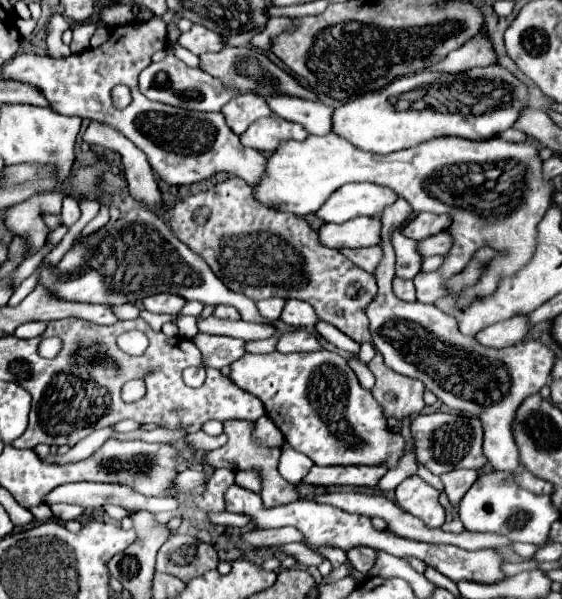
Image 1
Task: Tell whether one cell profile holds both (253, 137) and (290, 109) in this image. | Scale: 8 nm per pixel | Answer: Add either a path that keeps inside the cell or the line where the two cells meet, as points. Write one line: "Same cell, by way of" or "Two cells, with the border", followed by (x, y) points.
Two cells, with the border (272, 113), (289, 122), (300, 124), (310, 135)

